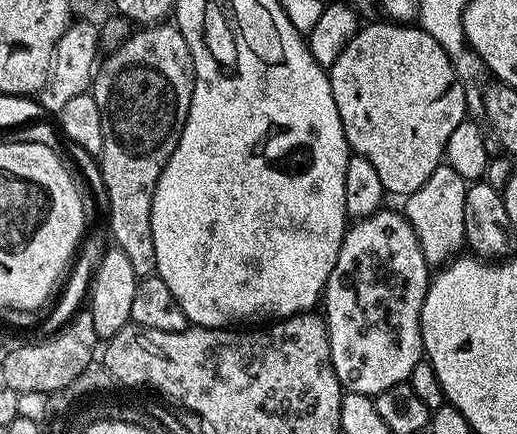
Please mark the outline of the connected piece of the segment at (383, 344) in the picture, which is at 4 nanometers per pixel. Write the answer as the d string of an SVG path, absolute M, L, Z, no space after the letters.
M403 211L375 212L355 221L345 231L344 241L338 250L338 262L334 262L334 270L330 270L322 297L322 315L328 325L334 374L344 392L374 398L382 394L382 390L390 390L390 386L407 381L414 366L418 366L424 356L420 315L429 283L428 259L422 254L422 246Z

